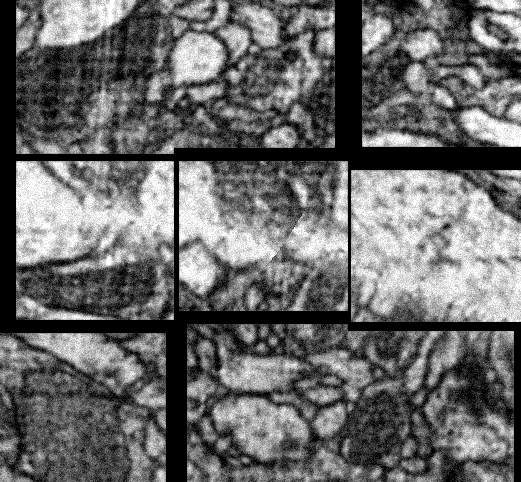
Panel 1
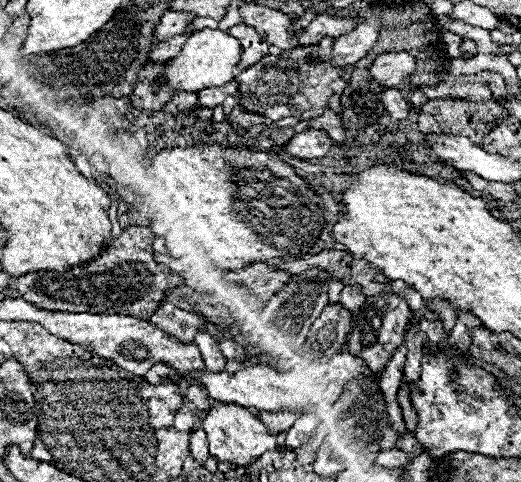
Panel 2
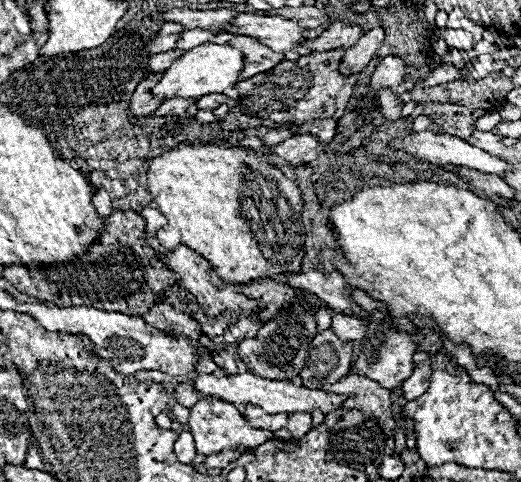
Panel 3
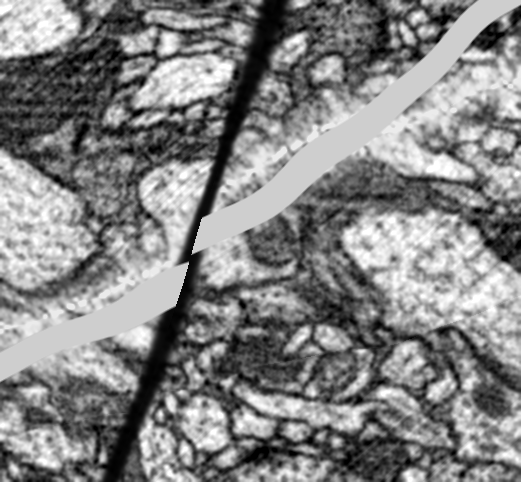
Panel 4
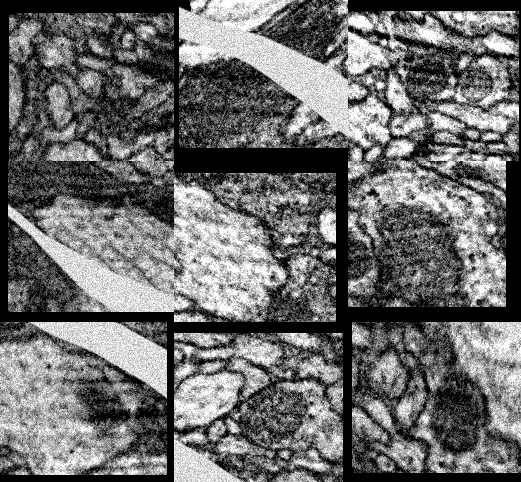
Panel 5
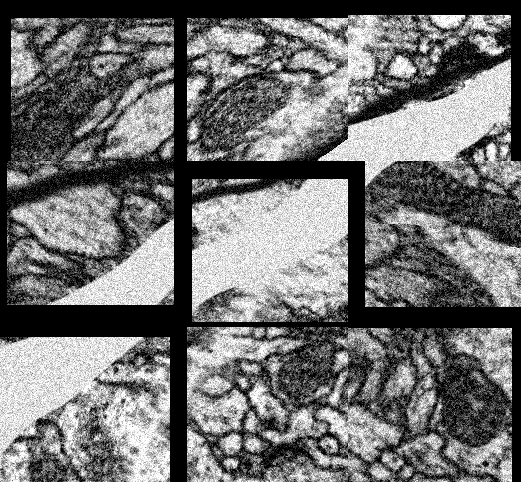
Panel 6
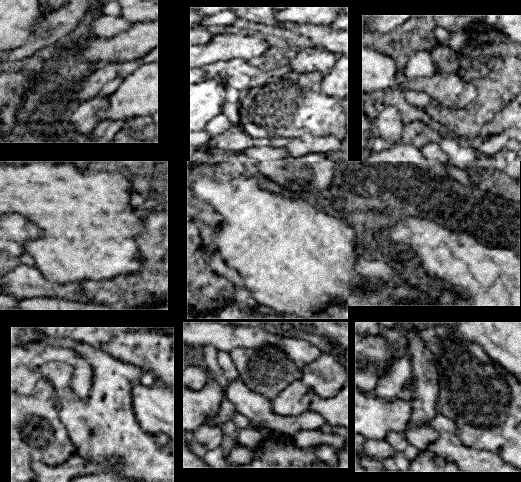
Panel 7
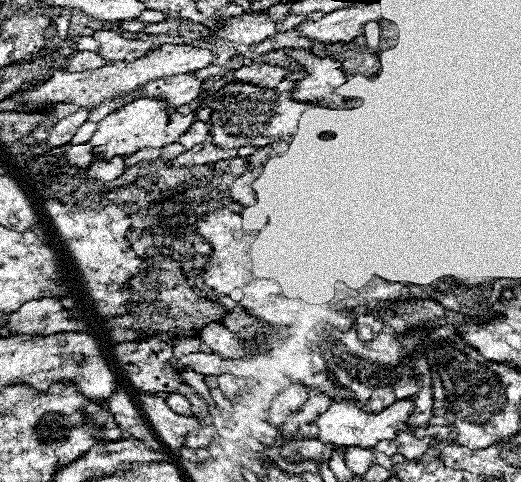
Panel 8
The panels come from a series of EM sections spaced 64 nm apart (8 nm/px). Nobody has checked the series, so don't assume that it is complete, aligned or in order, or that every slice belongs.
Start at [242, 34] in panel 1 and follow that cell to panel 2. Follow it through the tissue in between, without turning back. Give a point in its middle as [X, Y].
[256, 47]

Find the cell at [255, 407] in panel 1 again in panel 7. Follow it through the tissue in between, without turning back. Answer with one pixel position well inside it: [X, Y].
[158, 411]

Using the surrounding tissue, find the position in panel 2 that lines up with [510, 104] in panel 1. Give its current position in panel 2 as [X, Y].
[494, 128]

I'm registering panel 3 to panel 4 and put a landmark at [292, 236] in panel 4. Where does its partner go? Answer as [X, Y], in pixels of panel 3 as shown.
[297, 229]

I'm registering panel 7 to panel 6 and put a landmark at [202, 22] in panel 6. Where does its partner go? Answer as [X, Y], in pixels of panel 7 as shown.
[225, 28]

